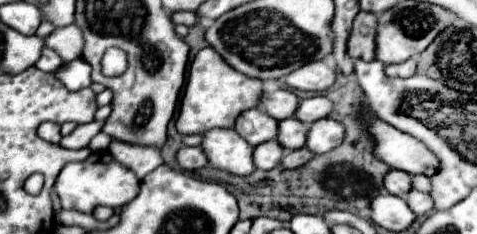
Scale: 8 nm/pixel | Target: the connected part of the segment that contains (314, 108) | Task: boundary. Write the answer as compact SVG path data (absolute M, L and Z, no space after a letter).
M314 96L308 100L302 100L298 110L296 110L296 118L326 118L330 112L334 110L334 102L328 100L326 96Z

